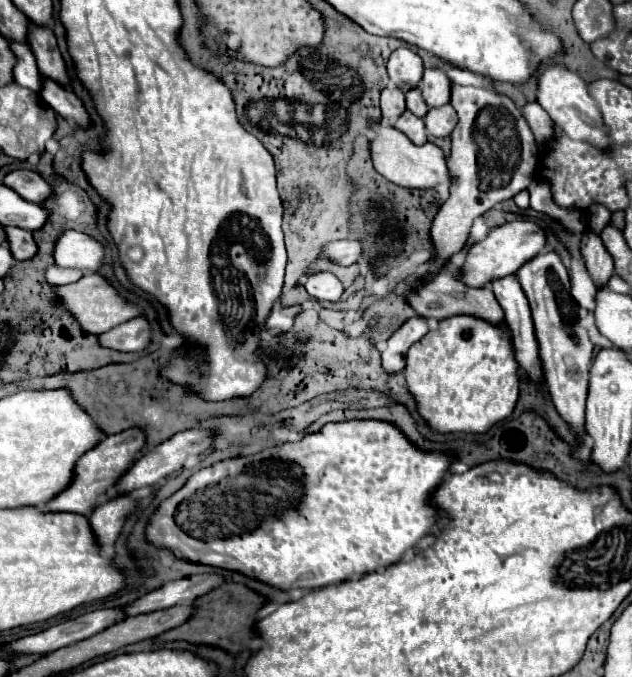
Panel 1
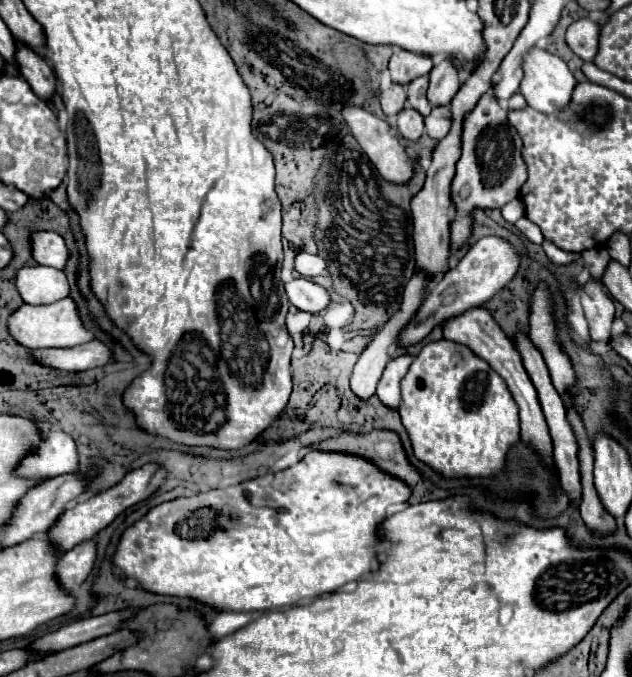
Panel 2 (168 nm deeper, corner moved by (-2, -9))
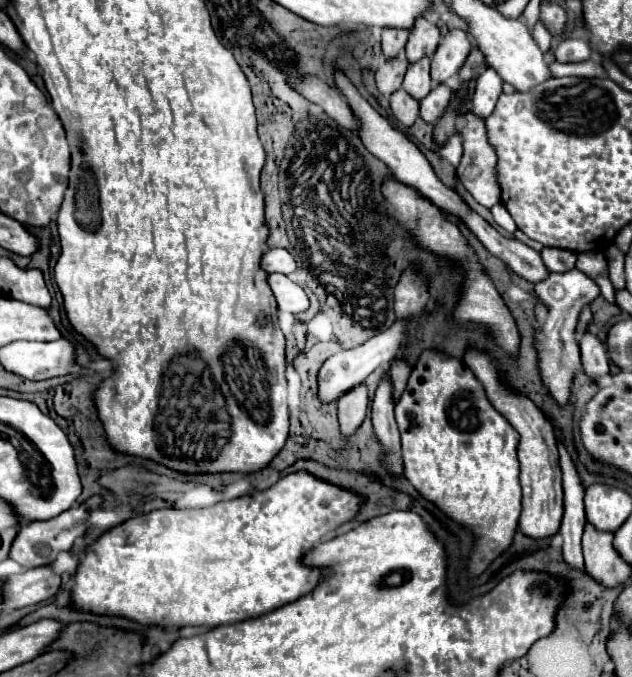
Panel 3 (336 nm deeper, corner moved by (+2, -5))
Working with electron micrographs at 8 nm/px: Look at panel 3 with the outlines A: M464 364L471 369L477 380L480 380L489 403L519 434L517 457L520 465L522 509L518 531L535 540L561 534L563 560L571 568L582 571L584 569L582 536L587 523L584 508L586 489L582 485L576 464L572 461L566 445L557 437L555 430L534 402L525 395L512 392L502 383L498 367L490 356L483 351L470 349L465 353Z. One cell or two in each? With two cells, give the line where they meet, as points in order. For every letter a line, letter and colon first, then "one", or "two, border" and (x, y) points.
A: two, border (559, 439), (557, 441), (557, 449), (563, 490), (563, 513), (558, 532)

